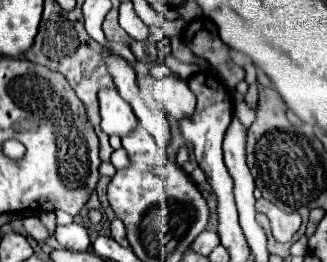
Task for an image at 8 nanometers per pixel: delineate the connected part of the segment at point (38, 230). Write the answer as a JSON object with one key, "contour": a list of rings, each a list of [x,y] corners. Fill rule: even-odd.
{"contour":[[[29,216],[29,218],[23,218],[23,226],[25,230],[29,232],[29,236],[33,236],[37,242],[45,242],[49,232],[47,228],[41,224],[41,220],[37,216]]]}

